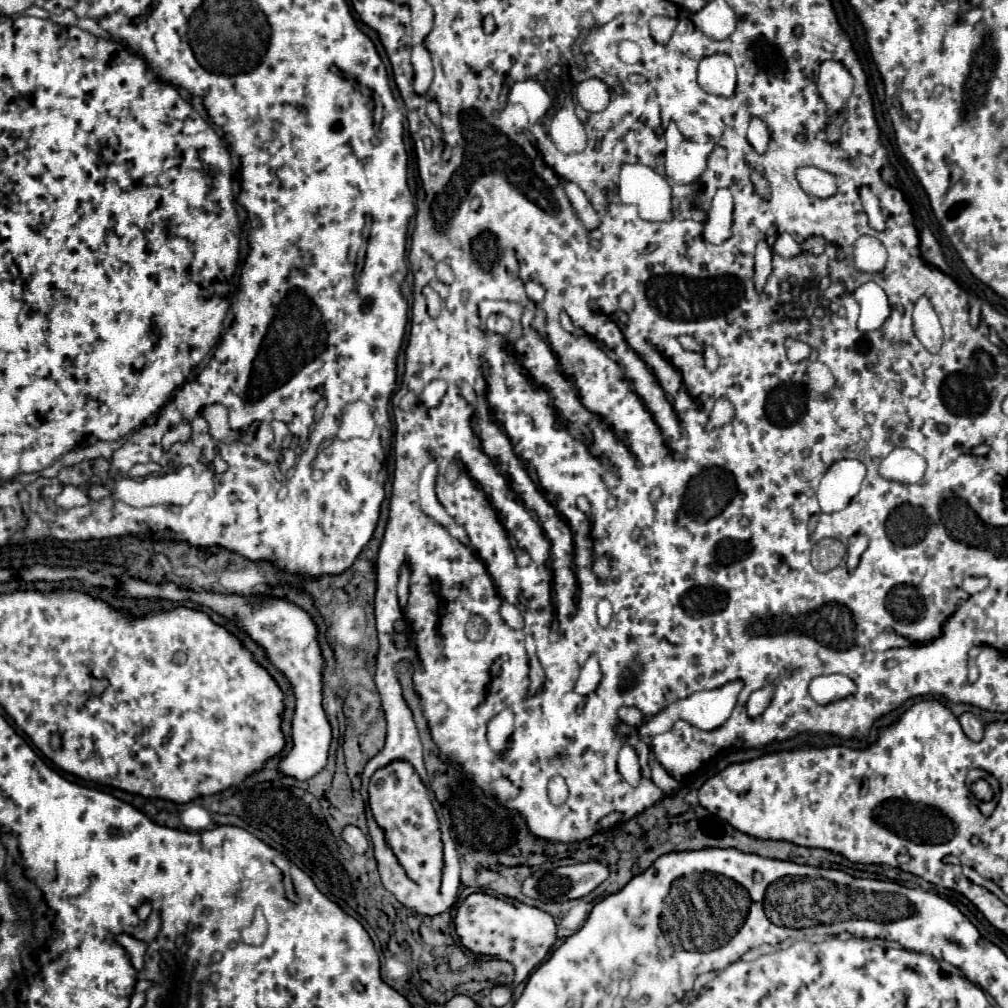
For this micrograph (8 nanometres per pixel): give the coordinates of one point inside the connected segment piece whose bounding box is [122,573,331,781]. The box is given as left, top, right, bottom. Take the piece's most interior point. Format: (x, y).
(288, 636)

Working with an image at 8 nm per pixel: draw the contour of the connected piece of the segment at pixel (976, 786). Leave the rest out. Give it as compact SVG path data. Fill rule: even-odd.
M980 779L972 784L970 793L979 801L989 801L993 798L993 790L984 779Z

